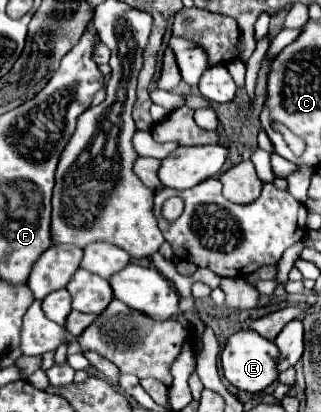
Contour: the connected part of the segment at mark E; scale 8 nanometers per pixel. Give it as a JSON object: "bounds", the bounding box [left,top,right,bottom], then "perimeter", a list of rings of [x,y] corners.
{"bounds":[220,330,278,392],"perimeter":[[[240,330],[240,332],[232,334],[224,344],[220,360],[222,360],[224,378],[232,386],[246,390],[246,392],[262,392],[266,386],[270,386],[278,378],[278,372],[276,372],[278,348],[274,342],[262,338],[254,330]]]}

